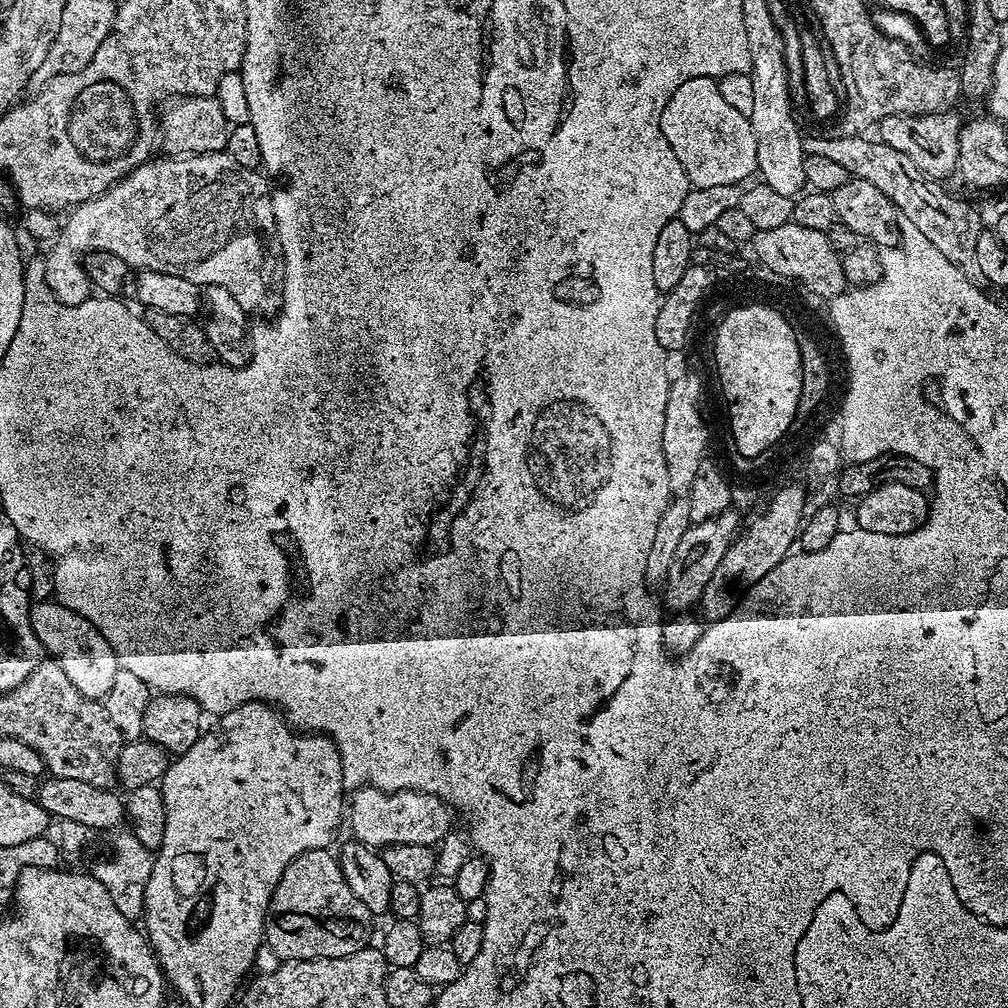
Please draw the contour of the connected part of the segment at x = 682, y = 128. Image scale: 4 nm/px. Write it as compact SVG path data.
M713 77L690 78L690 82L682 82L678 90L666 102L666 110L662 110L662 134L666 142L670 142L670 150L682 162L682 170L686 170L688 183L692 188L709 188L710 186L743 185L747 176L755 177L758 169L758 147L751 130L749 117L738 114L726 98L722 98L719 83Z

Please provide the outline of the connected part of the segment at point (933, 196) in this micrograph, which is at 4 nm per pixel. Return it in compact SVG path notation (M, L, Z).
M860 134L837 136L828 139L807 135L803 139L805 153L829 158L847 170L851 177L874 184L889 196L901 217L912 224L921 239L942 251L952 264L962 269L968 280L979 281L982 274L977 264L976 246L984 228L979 212L966 201L952 196L941 181L927 177L908 154L894 150L884 141L872 142Z

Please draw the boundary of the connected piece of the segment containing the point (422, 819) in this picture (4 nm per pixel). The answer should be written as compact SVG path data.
M366 787L353 796L356 796L350 800L352 832L356 835L353 837L373 850L383 850L394 844L436 846L453 831L453 813L448 805L426 792L383 792Z

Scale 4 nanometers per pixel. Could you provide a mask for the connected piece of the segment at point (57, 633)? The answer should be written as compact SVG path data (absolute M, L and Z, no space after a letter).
M52 600L33 603L30 607L30 626L34 628L34 634L38 638L41 649L60 664L62 670L86 698L103 701L104 697L110 694L110 686L114 686L114 674L118 674L121 669L120 663L110 642L106 642L106 638L102 638L100 631L86 618L82 618L82 614Z

